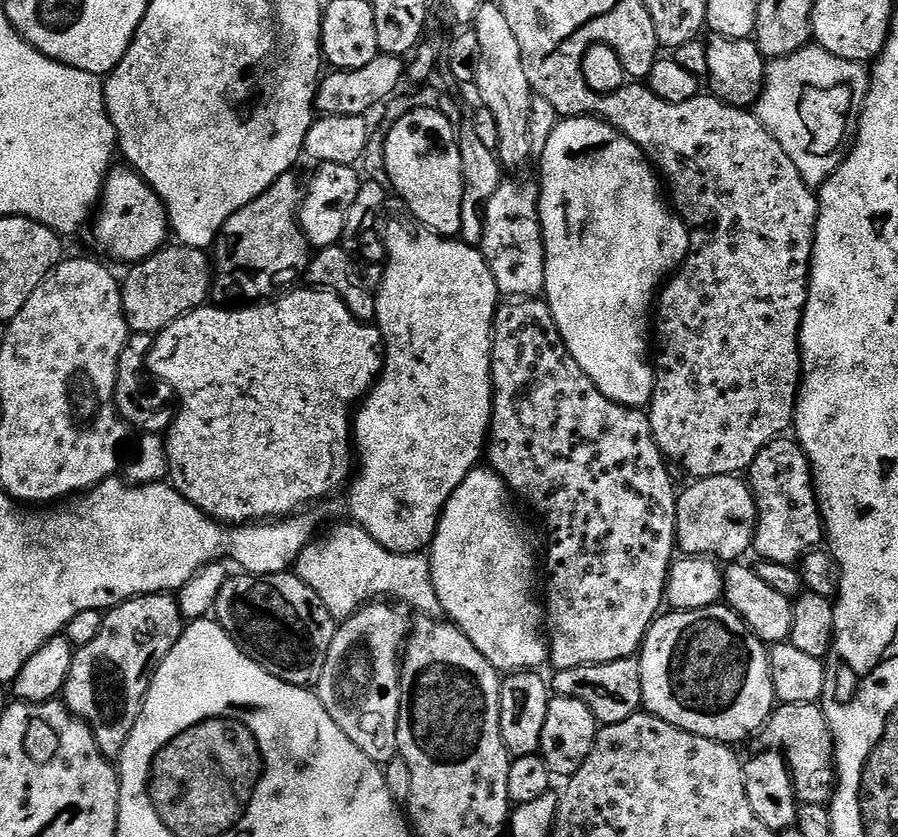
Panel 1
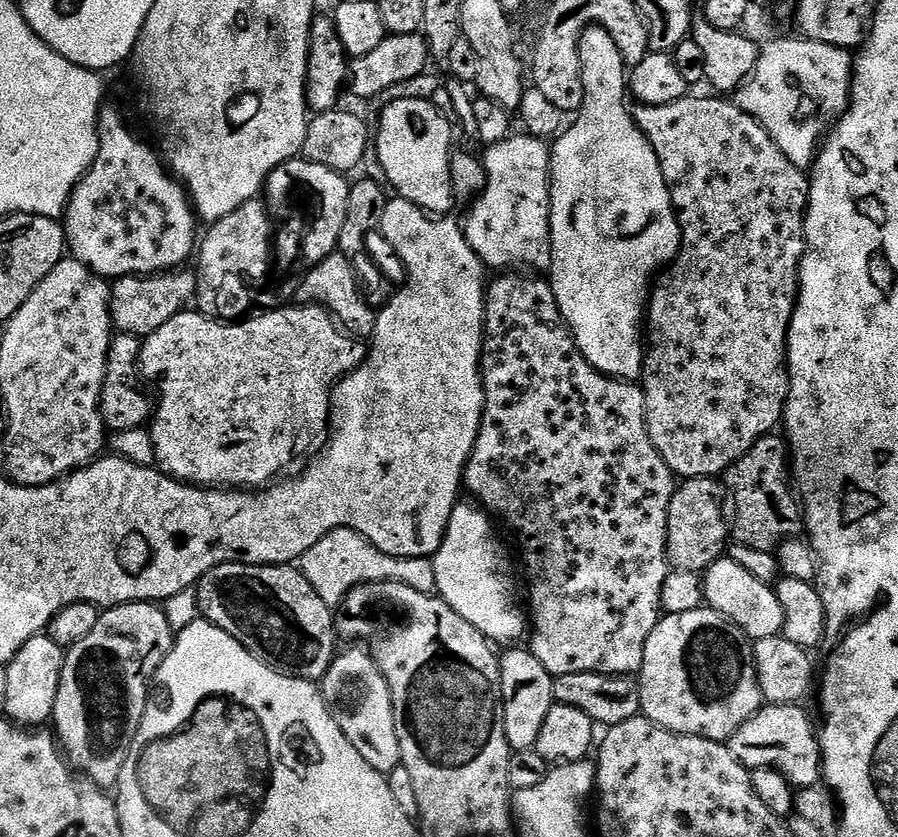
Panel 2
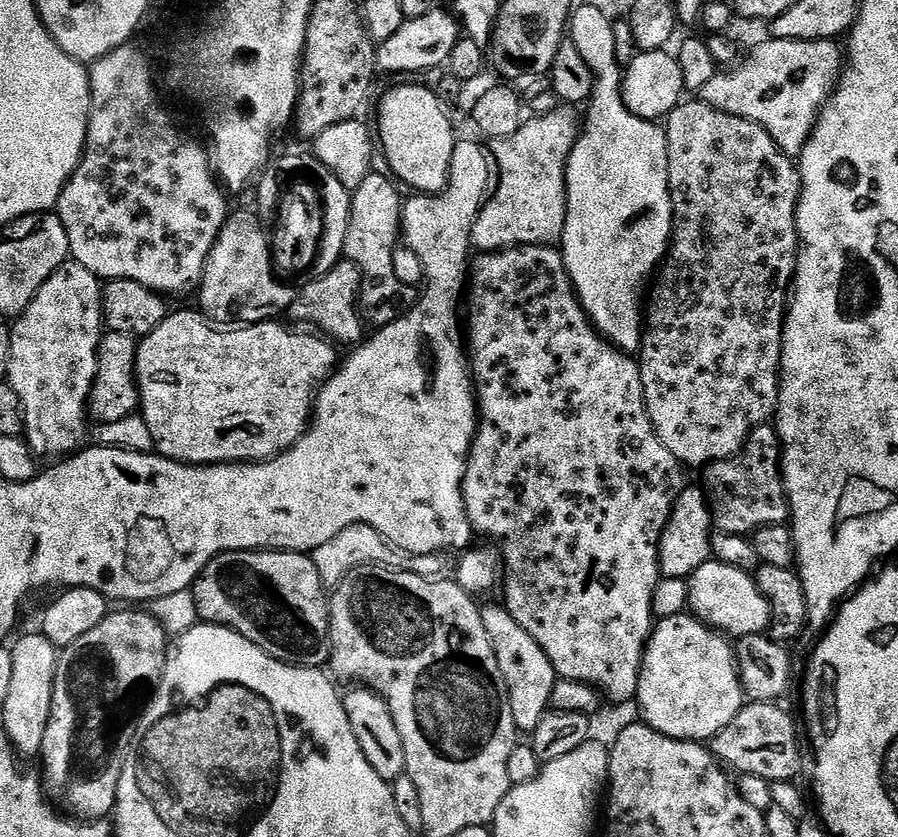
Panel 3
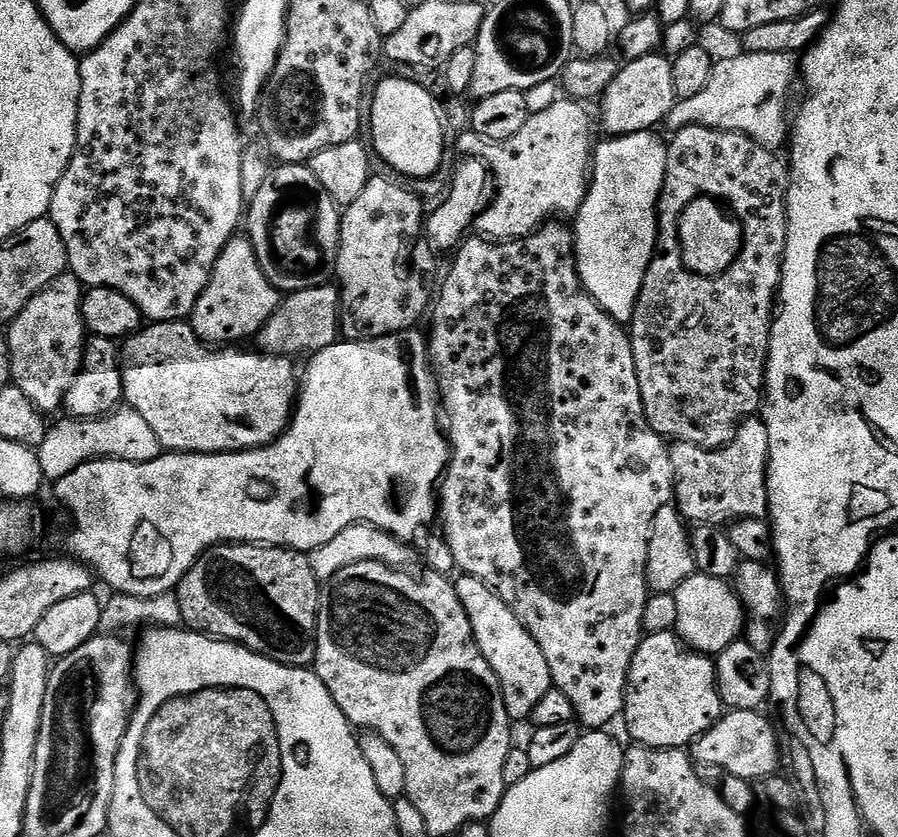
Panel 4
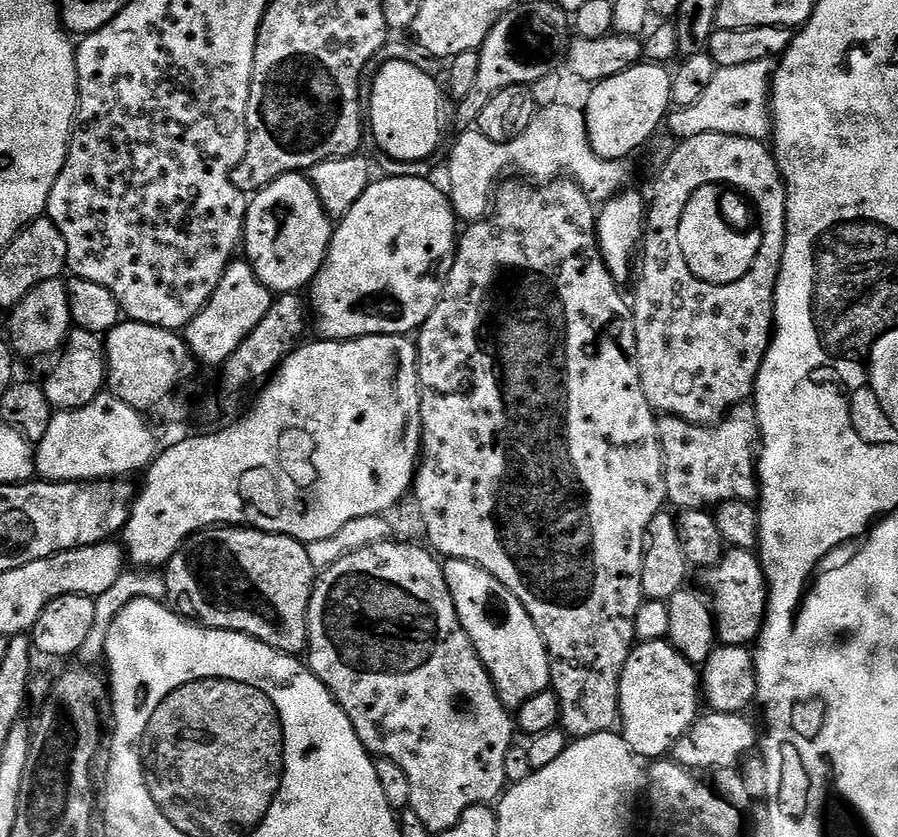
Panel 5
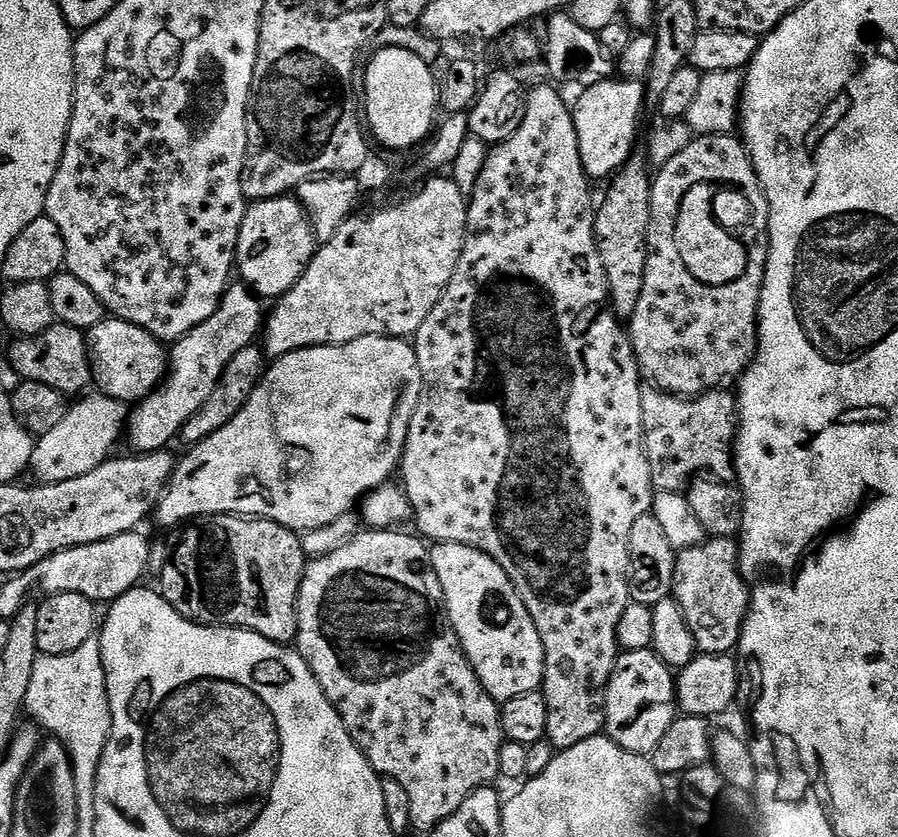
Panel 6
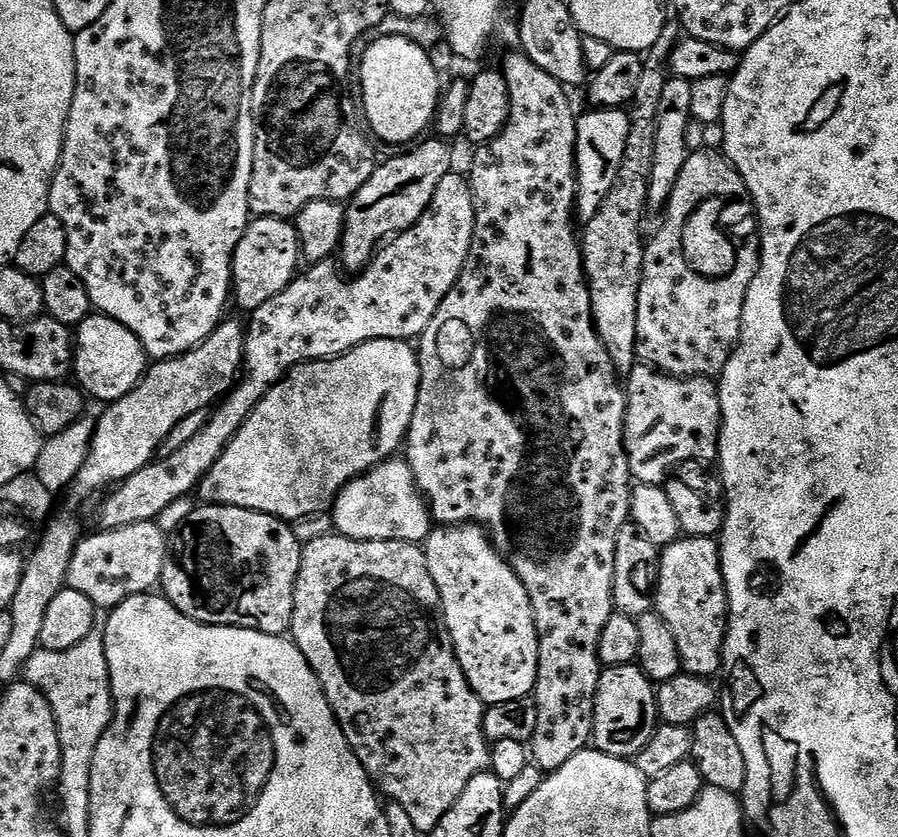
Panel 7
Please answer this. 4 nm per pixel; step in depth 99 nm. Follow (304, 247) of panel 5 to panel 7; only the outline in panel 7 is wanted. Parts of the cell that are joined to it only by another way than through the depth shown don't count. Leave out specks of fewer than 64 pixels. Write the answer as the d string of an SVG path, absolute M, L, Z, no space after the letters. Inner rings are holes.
M262 216L251 219L243 238L239 240L239 250L232 256L232 290L234 304L245 308L250 314L262 302L270 302L274 294L282 294L298 275L302 264L299 251L300 240L296 227L291 221L275 219L273 216ZM271 248L292 248L292 252L268 252Z

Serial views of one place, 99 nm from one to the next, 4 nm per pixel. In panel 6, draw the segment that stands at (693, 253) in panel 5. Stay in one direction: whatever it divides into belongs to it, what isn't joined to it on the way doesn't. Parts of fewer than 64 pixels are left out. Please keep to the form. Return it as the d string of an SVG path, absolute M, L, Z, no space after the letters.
M710 184L694 186L694 190L679 197L676 208L676 253L698 282L722 286L737 273L748 272L747 267L752 265L743 264L744 252L740 252L740 244L736 244L736 240L728 240L728 236L724 236L724 232L712 224L712 216L708 216L708 204L712 204Z

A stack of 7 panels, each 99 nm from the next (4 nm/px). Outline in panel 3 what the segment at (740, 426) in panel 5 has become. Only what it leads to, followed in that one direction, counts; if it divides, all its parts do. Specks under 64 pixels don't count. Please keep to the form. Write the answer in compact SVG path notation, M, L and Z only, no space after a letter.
M771 423L759 424L759 426L749 434L748 441L743 444L736 455L726 458L725 460L715 460L712 464L707 465L707 467L703 469L702 475L704 475L702 488L706 493L708 507L716 532L725 532L726 534L734 534L735 536L748 536L756 532L759 528L772 528L775 524L784 524L785 521L789 519L788 497L784 495L784 481L782 479L782 449L780 446L780 436L776 433L776 429Z

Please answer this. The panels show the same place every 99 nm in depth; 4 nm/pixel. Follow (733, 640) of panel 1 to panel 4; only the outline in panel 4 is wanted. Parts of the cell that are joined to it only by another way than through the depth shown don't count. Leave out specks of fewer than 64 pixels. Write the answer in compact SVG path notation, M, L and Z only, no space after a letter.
M675 631L654 632L641 639L628 671L628 689L624 699L622 724L628 727L637 745L646 748L687 749L696 737L720 721L726 709L720 701L716 685L716 666L713 657L694 652L683 643Z

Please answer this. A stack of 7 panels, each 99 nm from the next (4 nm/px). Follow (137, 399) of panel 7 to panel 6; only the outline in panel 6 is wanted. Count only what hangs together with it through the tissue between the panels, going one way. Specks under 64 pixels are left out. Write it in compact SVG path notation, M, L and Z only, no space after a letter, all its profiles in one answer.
M236 282L229 287L220 300L218 310L202 326L194 326L192 332L187 332L181 340L175 341L170 348L170 371L165 375L159 388L153 390L146 399L139 401L131 409L126 425L126 440L132 443L131 451L136 454L158 452L169 447L171 440L180 435L182 426L186 426L186 418L199 410L202 402L214 394L214 386L218 386L218 378L222 378L222 370L230 366L230 358L238 354L246 346L250 346L261 335L262 325L266 319L265 309L260 309L261 301L255 292L249 290L243 283Z

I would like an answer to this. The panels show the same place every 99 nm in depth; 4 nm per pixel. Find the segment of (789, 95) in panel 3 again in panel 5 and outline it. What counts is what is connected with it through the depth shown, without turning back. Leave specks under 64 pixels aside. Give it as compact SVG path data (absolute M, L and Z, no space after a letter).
M769 61L750 62L746 66L717 68L710 86L690 106L669 111L666 117L666 132L677 141L698 138L698 134L730 134L751 140L763 141L770 132L770 64Z

